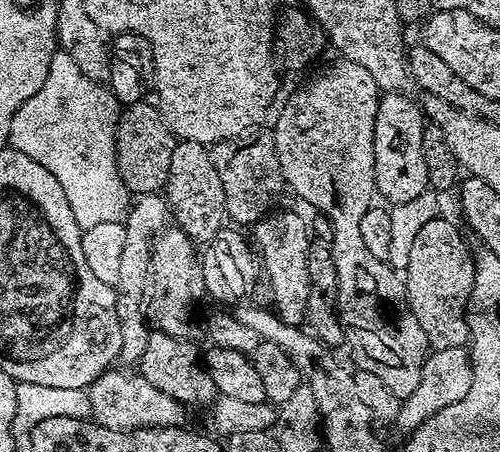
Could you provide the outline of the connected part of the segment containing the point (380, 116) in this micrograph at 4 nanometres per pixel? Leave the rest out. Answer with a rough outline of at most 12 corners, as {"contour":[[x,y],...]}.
{"contour":[[380,95],[370,121],[375,190],[387,204],[428,191],[425,120]]}

